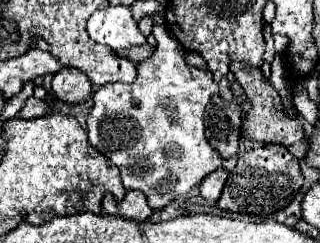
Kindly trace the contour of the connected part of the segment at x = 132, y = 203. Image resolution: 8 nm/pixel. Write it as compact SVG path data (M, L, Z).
M128 191L122 201L114 201L114 197L106 195L102 209L108 215L126 217L132 221L146 221L152 215L152 209L150 209L144 193L138 193L138 191Z

